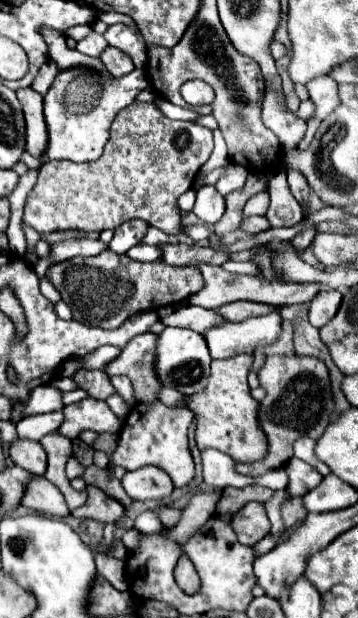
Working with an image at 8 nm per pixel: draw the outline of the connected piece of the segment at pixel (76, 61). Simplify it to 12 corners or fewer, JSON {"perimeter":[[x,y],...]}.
{"perimeter":[[45,30],[49,56],[59,70],[85,66],[113,80],[99,58],[67,48],[65,36]]}

